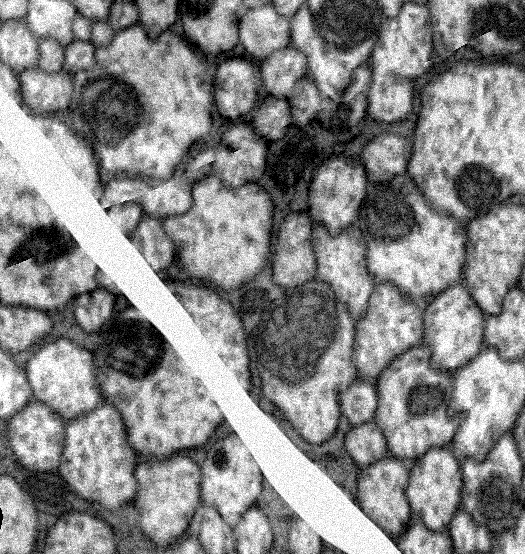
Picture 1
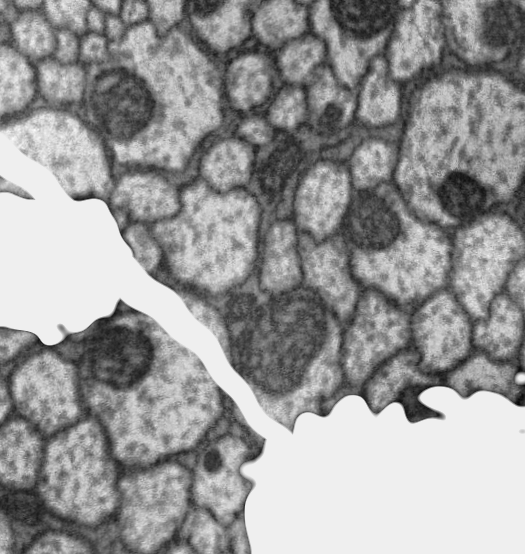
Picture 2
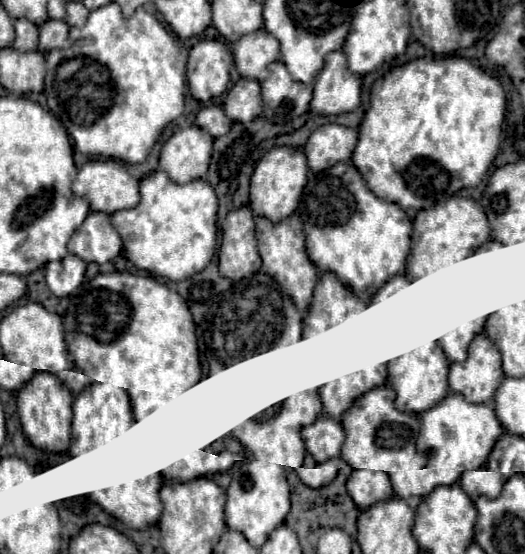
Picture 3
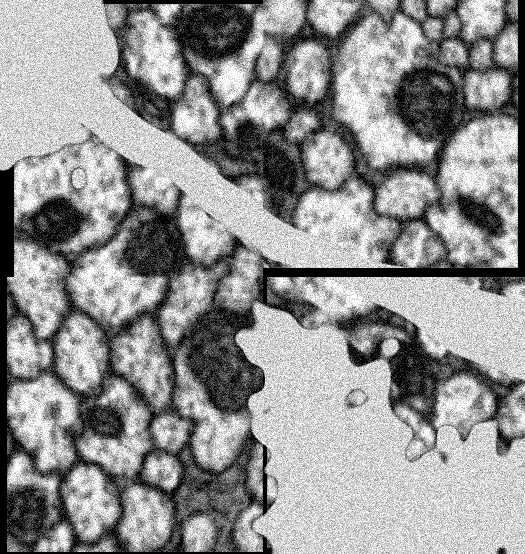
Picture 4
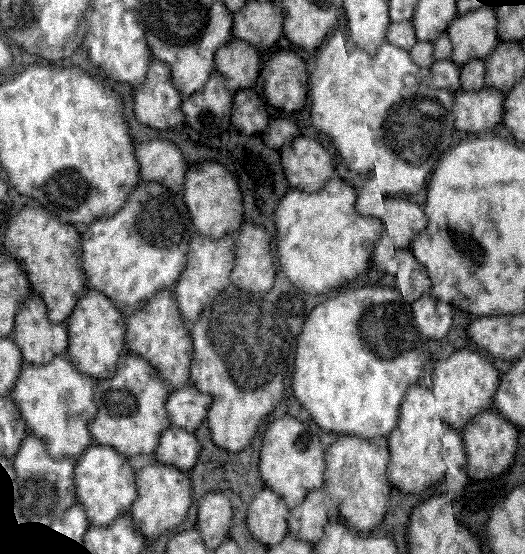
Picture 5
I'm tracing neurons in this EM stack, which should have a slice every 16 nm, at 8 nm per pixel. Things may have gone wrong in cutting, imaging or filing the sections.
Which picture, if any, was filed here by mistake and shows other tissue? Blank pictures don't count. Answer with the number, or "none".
none

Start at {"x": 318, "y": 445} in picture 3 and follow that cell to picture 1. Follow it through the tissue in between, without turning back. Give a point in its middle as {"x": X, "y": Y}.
{"x": 358, "y": 405}

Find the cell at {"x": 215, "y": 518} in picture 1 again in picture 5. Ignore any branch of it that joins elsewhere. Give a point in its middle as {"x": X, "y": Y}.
{"x": 312, "y": 514}

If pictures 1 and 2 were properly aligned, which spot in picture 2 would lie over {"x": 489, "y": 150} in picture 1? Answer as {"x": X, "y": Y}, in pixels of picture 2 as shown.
{"x": 472, "y": 159}

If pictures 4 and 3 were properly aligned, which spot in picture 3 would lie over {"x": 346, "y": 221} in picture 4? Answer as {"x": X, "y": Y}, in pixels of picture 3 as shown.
{"x": 166, "y": 212}

